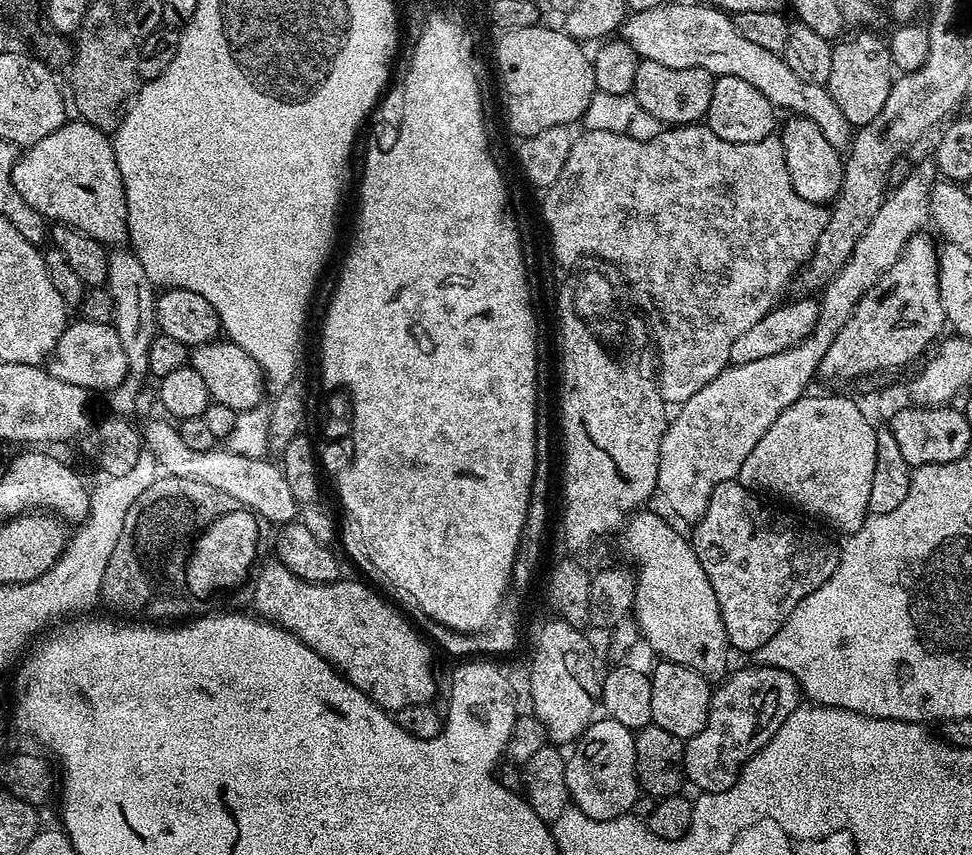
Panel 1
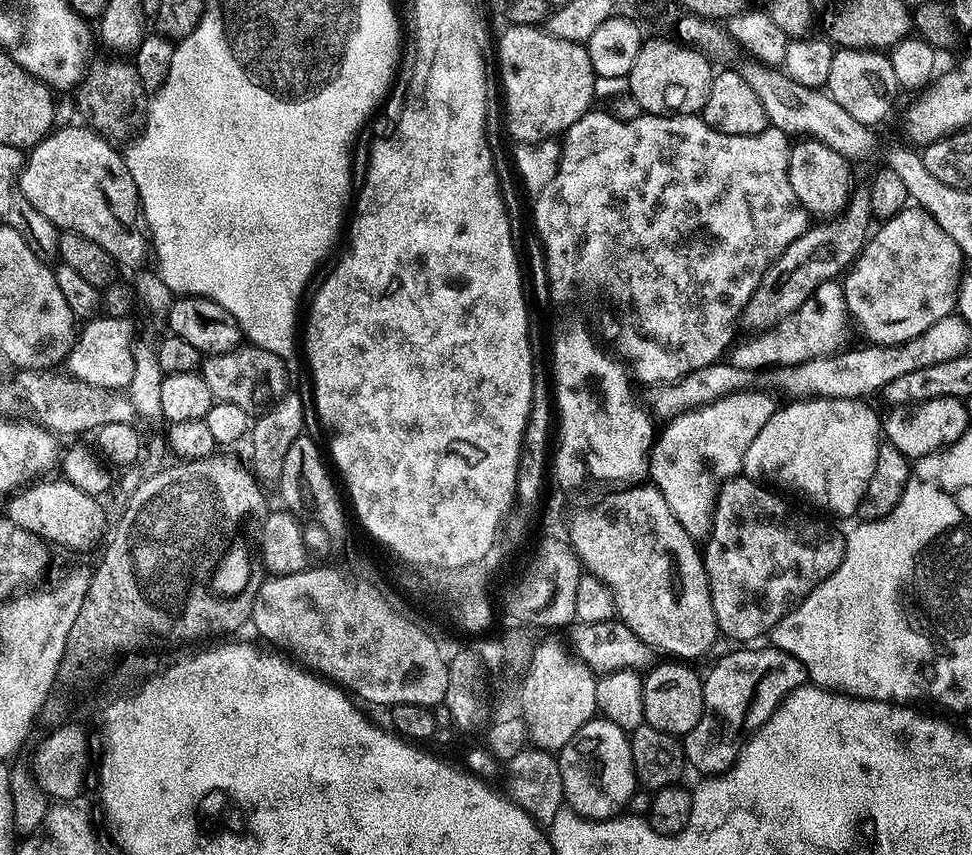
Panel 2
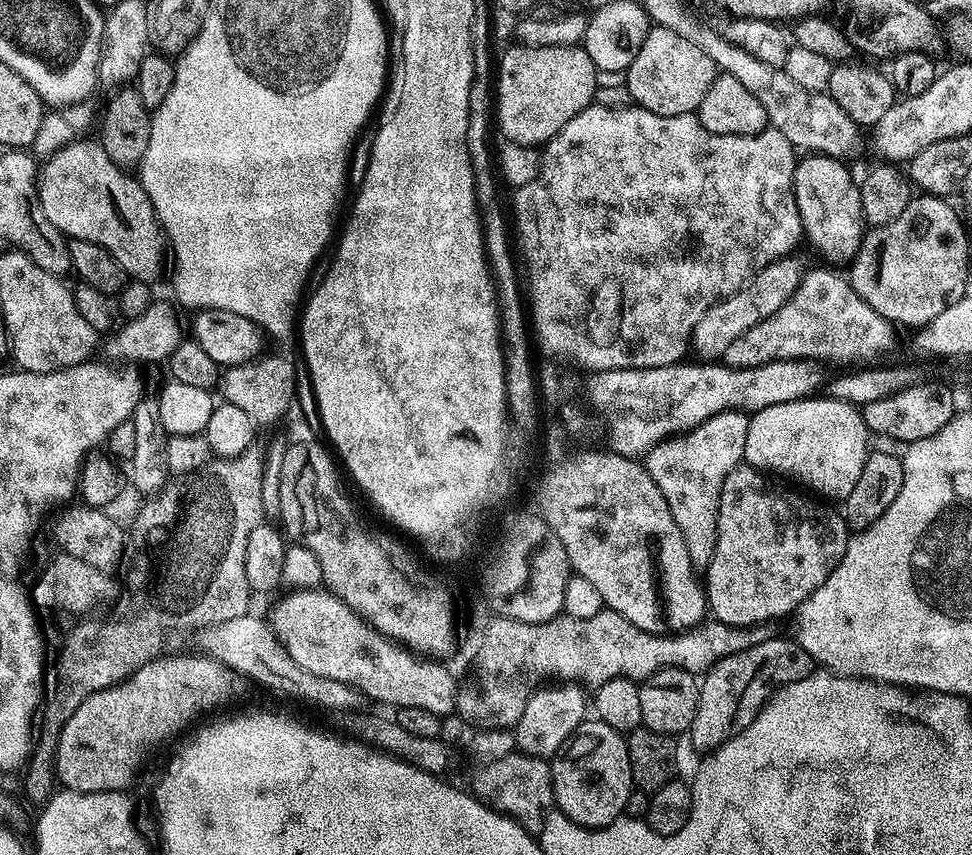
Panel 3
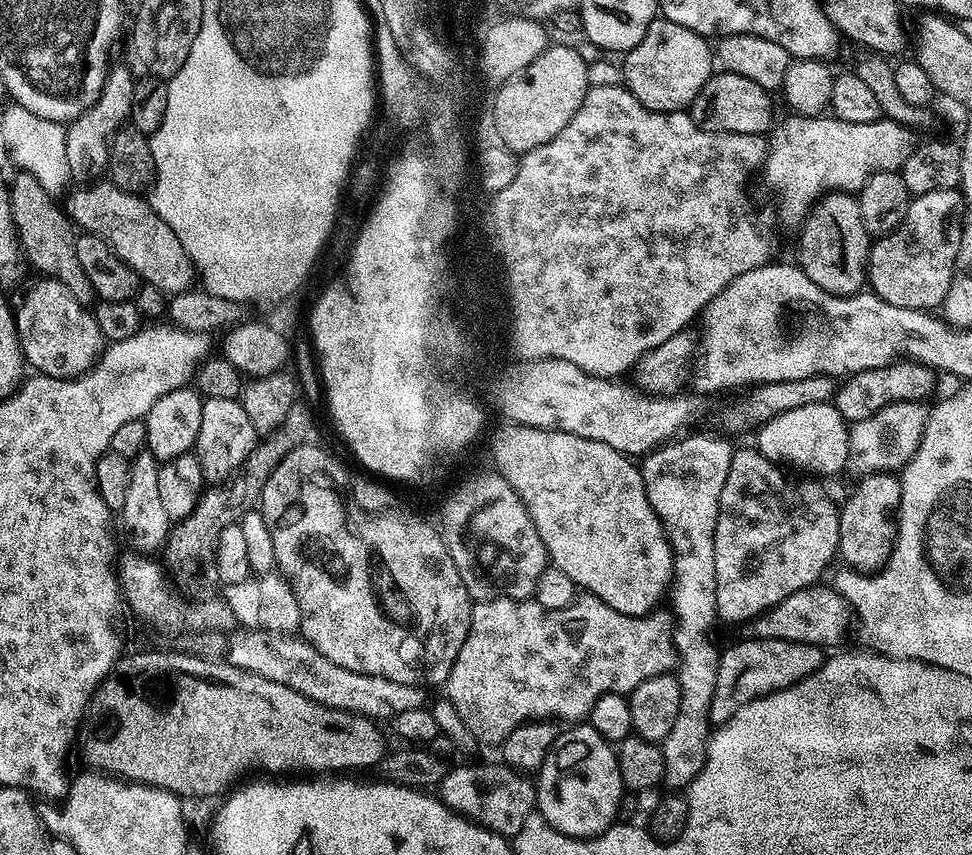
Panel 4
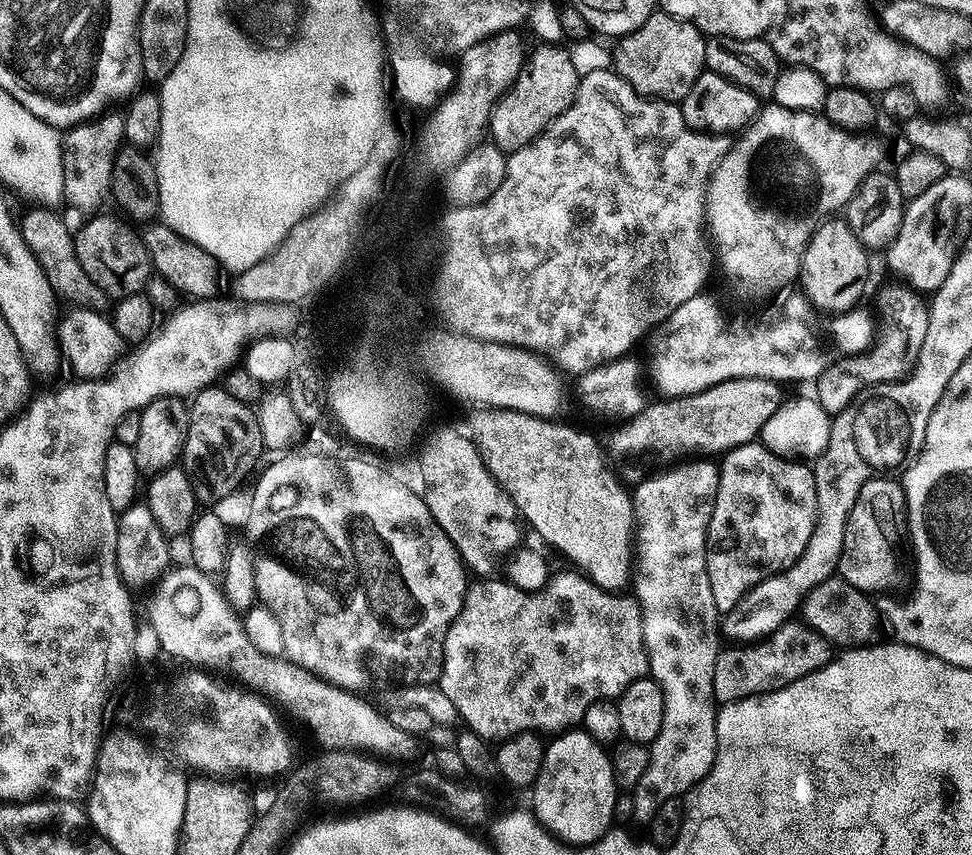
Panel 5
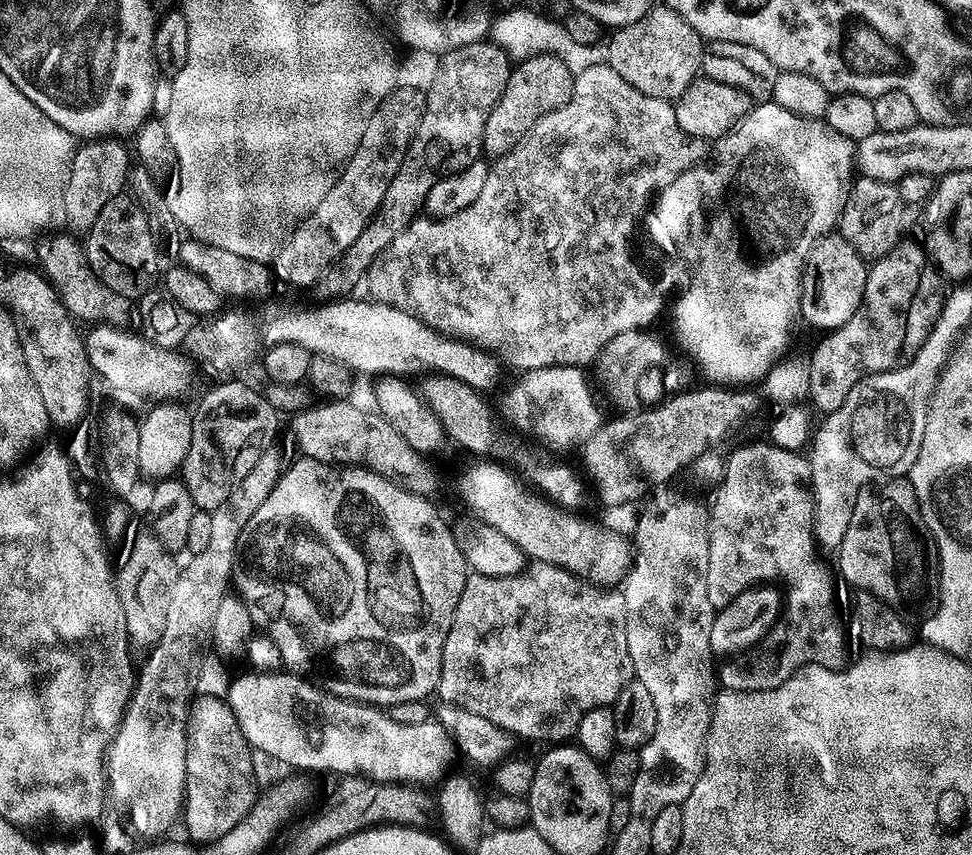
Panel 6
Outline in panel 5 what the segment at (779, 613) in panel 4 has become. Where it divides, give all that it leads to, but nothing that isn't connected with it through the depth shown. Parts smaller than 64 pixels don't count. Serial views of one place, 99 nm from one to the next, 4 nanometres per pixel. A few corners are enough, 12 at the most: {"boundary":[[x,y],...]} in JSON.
{"boundary":[[833,574],[804,596],[803,623],[840,650],[873,643],[878,610]]}

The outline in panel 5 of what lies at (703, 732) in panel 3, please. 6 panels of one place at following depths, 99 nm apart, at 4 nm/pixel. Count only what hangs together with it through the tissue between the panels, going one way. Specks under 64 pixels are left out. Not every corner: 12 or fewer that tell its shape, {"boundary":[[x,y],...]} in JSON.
{"boundary":[[798,622],[718,654],[720,706],[826,666],[833,645]]}

